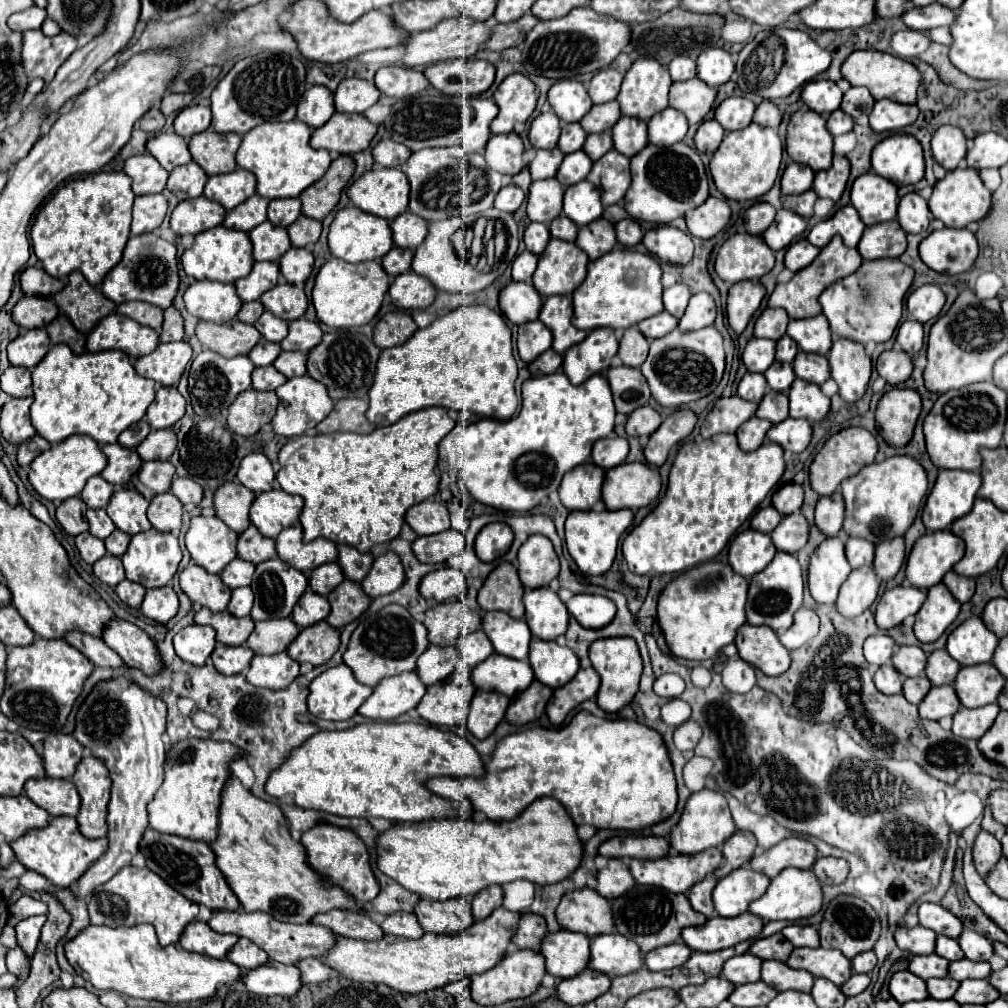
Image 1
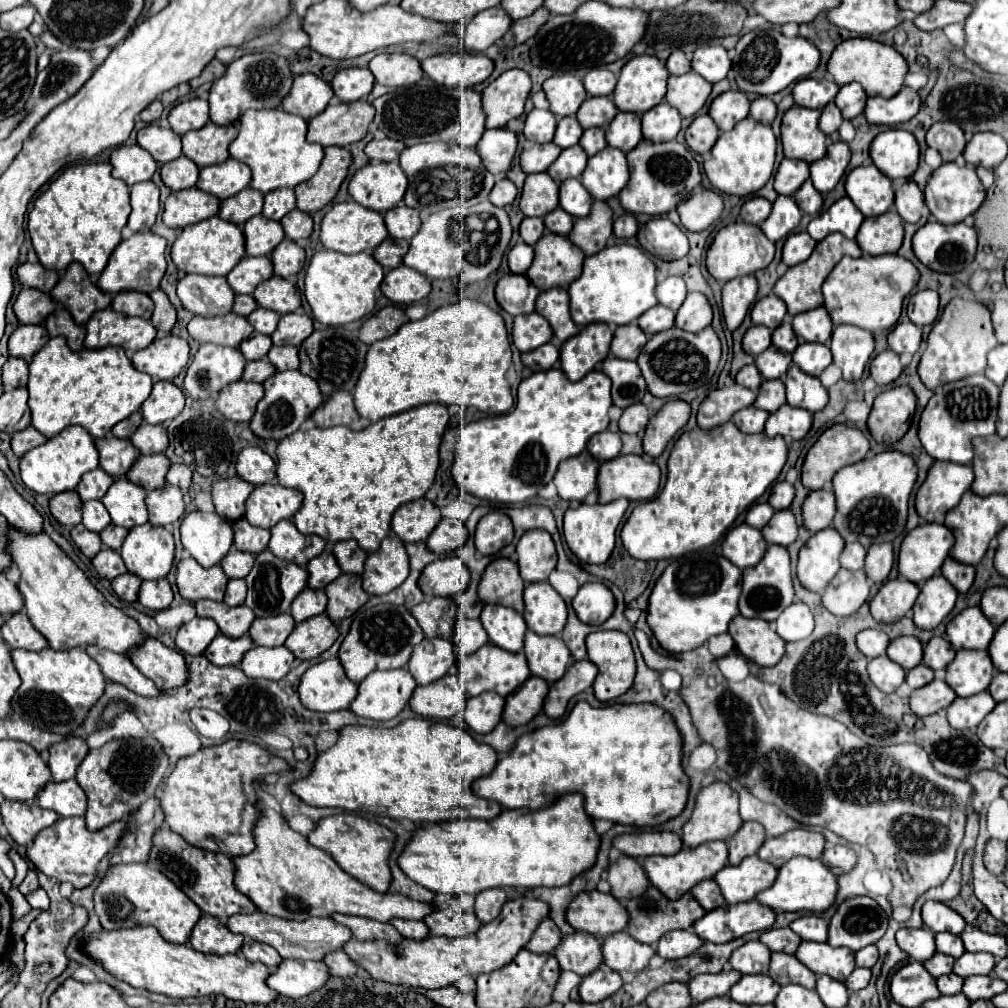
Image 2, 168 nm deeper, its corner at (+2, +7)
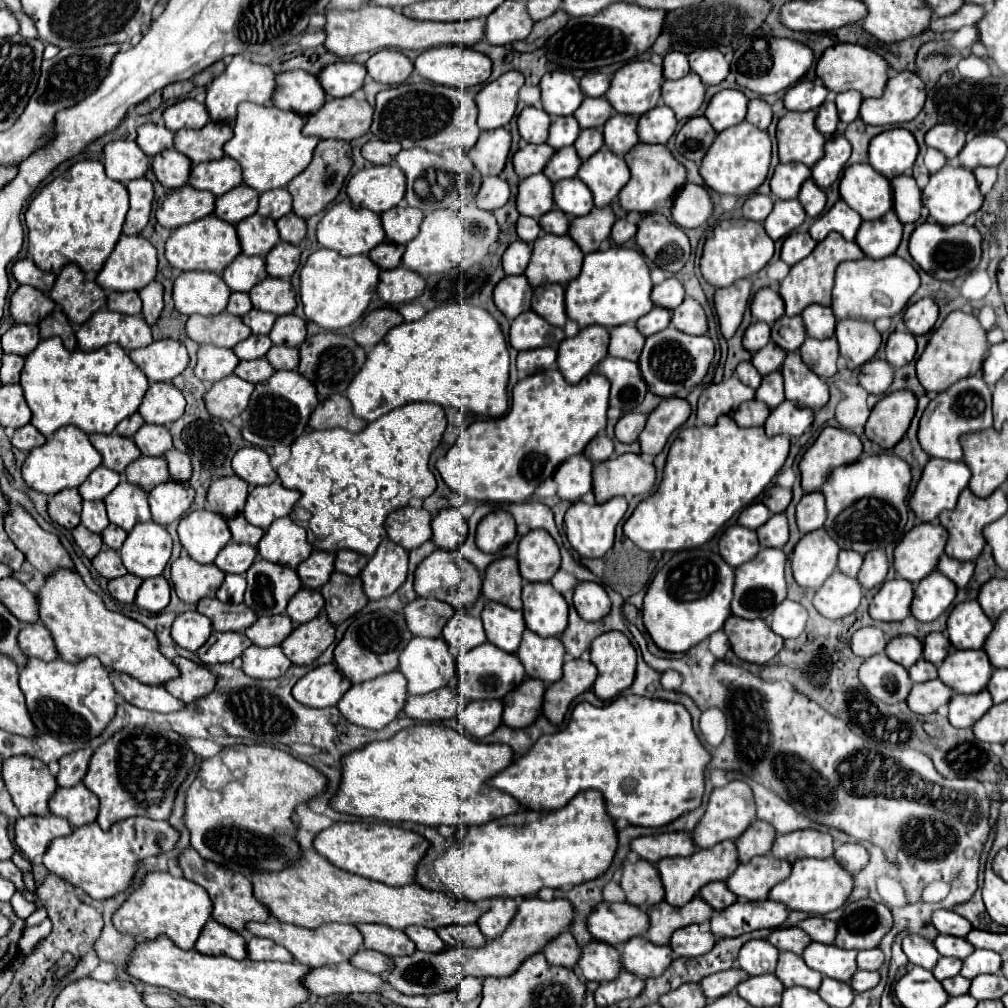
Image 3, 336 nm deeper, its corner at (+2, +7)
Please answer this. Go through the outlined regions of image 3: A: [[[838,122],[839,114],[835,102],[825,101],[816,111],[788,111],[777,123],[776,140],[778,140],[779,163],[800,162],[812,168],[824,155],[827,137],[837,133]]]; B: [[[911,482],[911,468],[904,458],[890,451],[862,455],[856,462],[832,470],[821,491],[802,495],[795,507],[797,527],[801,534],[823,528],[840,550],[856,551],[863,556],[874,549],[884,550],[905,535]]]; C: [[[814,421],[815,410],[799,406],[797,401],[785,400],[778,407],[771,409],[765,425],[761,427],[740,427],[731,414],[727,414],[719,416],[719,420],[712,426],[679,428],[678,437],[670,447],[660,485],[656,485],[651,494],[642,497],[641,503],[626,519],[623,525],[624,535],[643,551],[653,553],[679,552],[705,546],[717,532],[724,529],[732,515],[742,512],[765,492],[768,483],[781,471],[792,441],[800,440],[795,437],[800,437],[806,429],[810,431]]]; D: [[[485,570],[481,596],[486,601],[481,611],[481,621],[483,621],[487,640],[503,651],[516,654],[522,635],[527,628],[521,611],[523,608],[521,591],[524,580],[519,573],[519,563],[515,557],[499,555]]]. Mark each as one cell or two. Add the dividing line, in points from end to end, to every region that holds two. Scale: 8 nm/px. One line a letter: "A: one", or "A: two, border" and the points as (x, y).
A: two, border (816, 111), (814, 125), (826, 137)
B: two, border (821, 491), (826, 512), (823, 527)
C: two, border (763, 426), (762, 428), (769, 436), (783, 434), (792, 440)
D: two, border (486, 600), (495, 600), (520, 610)

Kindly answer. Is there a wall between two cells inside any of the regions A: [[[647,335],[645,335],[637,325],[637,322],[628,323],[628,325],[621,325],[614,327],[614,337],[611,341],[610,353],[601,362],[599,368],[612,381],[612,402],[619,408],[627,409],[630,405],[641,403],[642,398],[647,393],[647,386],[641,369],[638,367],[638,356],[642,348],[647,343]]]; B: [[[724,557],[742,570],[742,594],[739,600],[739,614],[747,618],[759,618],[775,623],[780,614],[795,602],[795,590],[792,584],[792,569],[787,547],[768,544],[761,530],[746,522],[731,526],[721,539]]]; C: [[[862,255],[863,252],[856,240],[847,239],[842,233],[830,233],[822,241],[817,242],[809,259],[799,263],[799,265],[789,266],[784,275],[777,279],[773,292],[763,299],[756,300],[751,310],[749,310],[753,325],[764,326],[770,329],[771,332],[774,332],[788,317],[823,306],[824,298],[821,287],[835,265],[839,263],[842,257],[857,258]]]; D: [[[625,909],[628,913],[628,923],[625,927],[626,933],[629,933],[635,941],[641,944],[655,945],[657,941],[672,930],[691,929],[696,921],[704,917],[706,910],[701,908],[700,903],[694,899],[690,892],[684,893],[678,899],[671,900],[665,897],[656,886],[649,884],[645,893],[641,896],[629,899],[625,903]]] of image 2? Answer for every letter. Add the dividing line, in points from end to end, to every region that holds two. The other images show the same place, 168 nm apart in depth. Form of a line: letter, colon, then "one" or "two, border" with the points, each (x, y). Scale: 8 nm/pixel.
A: two, border (609, 353), (620, 358), (636, 360)
B: two, border (769, 544), (757, 564), (747, 566), (742, 570)
C: two, border (773, 291), (785, 305), (788, 316)
D: one

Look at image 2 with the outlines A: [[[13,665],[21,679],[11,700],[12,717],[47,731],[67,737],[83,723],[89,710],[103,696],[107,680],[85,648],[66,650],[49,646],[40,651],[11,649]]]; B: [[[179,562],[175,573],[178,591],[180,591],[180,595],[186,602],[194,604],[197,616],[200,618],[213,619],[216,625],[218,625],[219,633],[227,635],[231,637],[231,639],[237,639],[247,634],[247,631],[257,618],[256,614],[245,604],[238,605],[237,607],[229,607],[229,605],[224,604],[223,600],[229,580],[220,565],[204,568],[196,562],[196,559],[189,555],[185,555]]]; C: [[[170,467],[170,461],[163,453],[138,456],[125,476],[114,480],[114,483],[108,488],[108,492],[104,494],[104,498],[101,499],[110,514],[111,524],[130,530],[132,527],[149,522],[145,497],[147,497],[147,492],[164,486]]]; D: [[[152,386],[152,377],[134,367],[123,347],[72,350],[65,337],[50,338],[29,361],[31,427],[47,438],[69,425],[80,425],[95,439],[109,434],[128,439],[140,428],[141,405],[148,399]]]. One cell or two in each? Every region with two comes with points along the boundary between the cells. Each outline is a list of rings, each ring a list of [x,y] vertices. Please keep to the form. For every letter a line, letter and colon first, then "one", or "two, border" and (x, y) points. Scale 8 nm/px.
A: one
B: two, border (222, 602), (210, 598), (201, 598), (192, 603)
C: two, border (124, 477), (138, 484), (146, 492)
D: two, border (139, 411), (133, 412), (120, 420), (111, 429), (111, 433)

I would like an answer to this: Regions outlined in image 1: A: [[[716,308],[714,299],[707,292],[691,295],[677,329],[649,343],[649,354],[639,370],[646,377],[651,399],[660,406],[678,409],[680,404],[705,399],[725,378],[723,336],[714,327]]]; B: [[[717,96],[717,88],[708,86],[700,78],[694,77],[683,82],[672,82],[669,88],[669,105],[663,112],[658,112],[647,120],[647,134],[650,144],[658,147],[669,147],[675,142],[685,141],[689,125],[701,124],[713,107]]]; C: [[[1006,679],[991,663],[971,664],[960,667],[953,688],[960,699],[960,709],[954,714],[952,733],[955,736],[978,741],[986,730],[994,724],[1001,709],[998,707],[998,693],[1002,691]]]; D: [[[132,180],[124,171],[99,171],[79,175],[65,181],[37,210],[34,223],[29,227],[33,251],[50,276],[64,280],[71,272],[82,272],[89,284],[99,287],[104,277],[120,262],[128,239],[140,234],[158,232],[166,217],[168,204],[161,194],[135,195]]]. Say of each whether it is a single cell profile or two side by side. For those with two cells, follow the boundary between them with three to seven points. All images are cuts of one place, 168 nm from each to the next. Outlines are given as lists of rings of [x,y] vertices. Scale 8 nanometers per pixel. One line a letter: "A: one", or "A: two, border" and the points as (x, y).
A: two, border (713, 325), (686, 332), (681, 332), (677, 329)
B: two, border (668, 105), (677, 109), (687, 119), (689, 124)
C: two, border (996, 703), (987, 703), (984, 706), (972, 708), (961, 705)
D: two, border (135, 195), (131, 211), (131, 234)

